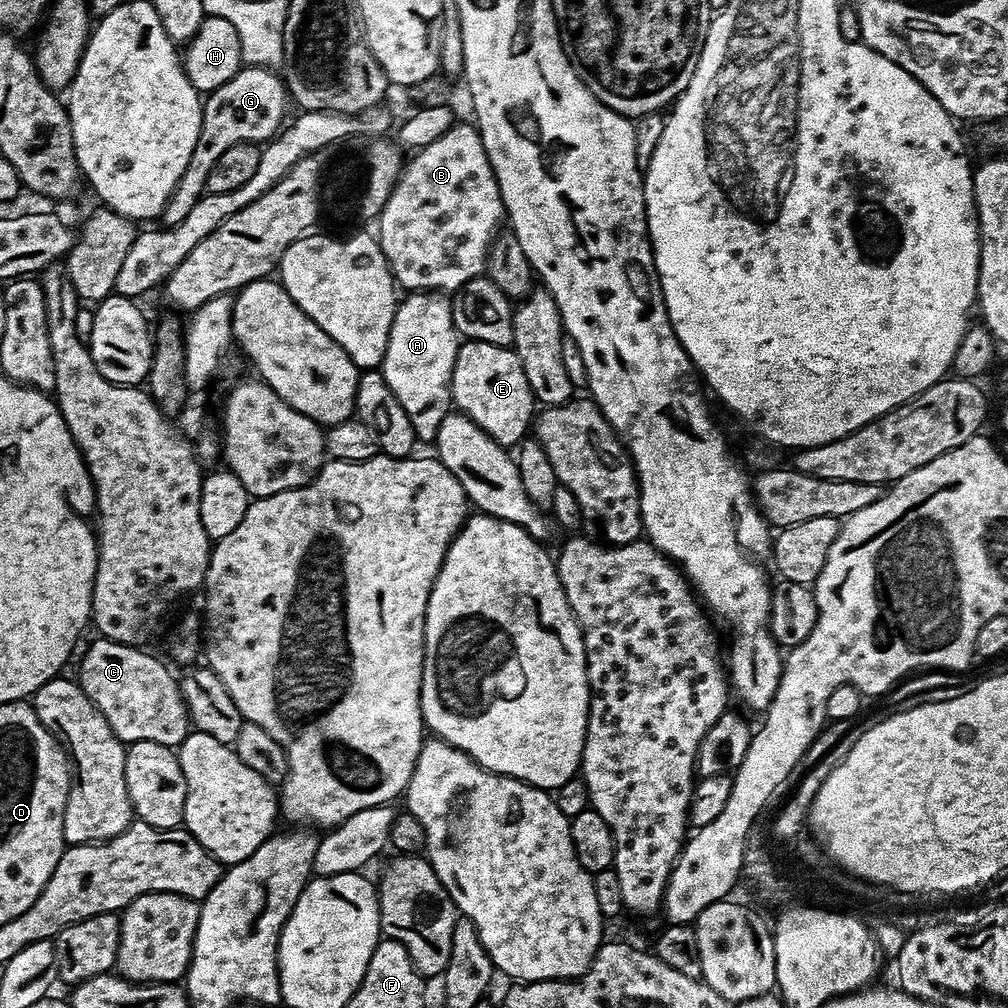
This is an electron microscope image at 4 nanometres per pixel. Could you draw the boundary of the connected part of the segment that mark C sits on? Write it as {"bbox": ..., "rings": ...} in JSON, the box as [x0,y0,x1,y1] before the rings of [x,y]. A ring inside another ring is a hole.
{"bbox":[80,638,190,750],"rings":[[[96,638],[96,641],[84,652],[80,660],[80,689],[87,694],[90,702],[106,718],[110,730],[120,739],[121,744],[127,746],[134,742],[162,742],[162,746],[173,750],[179,749],[180,743],[188,739],[190,721],[188,707],[182,698],[179,679],[156,656],[144,652],[143,647],[135,644],[119,644],[113,640]]]}

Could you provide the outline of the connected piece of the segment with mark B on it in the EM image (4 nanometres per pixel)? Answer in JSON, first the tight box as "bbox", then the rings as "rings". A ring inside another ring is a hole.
{"bbox":[378,123,506,294],"rings":[[[453,123],[452,128],[446,130],[446,134],[442,134],[440,138],[434,138],[434,142],[430,142],[430,146],[413,151],[411,156],[412,161],[409,164],[407,161],[401,167],[400,179],[392,187],[390,198],[386,198],[386,206],[379,214],[378,225],[380,224],[380,232],[378,231],[378,239],[380,241],[380,249],[390,266],[393,280],[396,281],[401,289],[408,288],[404,290],[407,290],[409,293],[443,292],[445,294],[454,294],[466,282],[477,280],[479,276],[485,275],[488,266],[488,248],[492,244],[492,239],[495,238],[497,232],[501,231],[502,225],[506,220],[500,187],[496,181],[494,170],[490,166],[490,158],[486,154],[486,146],[482,146],[480,131],[471,123]]]}

